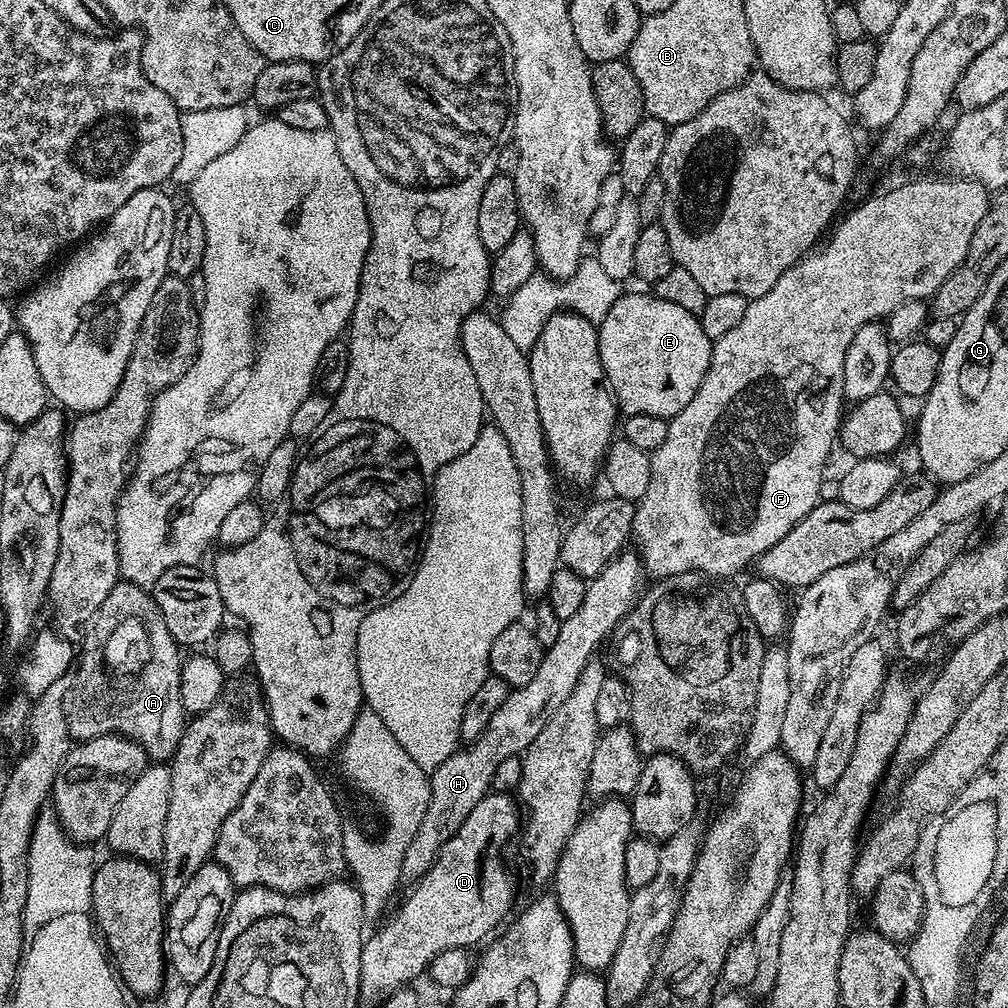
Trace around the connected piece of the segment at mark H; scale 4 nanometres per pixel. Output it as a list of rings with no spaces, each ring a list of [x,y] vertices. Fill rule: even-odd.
[[[621,551],[599,574],[588,580],[586,598],[582,598],[582,606],[572,615],[560,622],[558,642],[545,648],[542,666],[538,666],[538,674],[526,682],[526,686],[512,688],[506,702],[498,706],[486,730],[477,740],[461,747],[442,766],[438,766],[430,774],[430,802],[426,814],[418,826],[414,838],[406,848],[402,858],[401,879],[408,884],[416,883],[429,872],[442,846],[461,828],[470,811],[487,796],[492,788],[494,770],[506,758],[520,756],[542,734],[542,726],[570,698],[574,686],[578,686],[578,678],[582,678],[582,670],[597,655],[596,647],[611,634],[617,631],[616,623],[623,621],[632,611],[642,589],[645,587],[646,573],[643,563],[635,551]]]

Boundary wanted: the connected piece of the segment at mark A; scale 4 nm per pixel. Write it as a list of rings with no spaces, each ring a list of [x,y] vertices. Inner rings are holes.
[[[118,582],[110,590],[110,598],[102,602],[91,621],[92,637],[78,656],[75,669],[80,689],[72,709],[67,709],[68,733],[73,741],[93,740],[99,736],[126,736],[141,744],[156,762],[168,762],[184,737],[186,713],[180,697],[181,645],[170,634],[162,610],[147,588]],[[144,652],[145,664],[125,684],[112,680],[116,664],[136,664]]]

